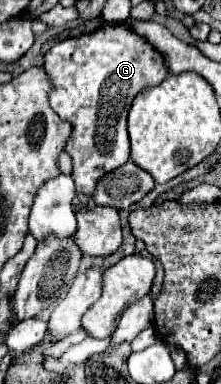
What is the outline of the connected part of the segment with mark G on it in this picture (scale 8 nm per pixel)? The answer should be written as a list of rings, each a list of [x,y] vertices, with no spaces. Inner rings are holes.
[[[105,26],[79,38],[69,38],[55,44],[45,54],[45,70],[53,90],[49,94],[51,108],[57,116],[71,124],[71,136],[65,142],[65,152],[73,160],[71,178],[77,194],[93,202],[97,182],[129,160],[127,114],[133,98],[143,88],[159,86],[169,74],[161,54],[143,38],[125,26]]]

